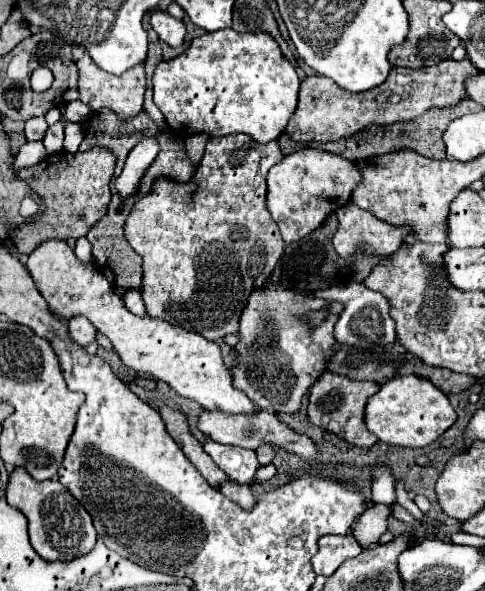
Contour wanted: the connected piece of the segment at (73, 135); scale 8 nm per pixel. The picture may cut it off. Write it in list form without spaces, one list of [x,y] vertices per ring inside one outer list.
[[[67,122],[64,134],[64,150],[71,153],[76,152],[85,137],[85,131],[80,124]]]

